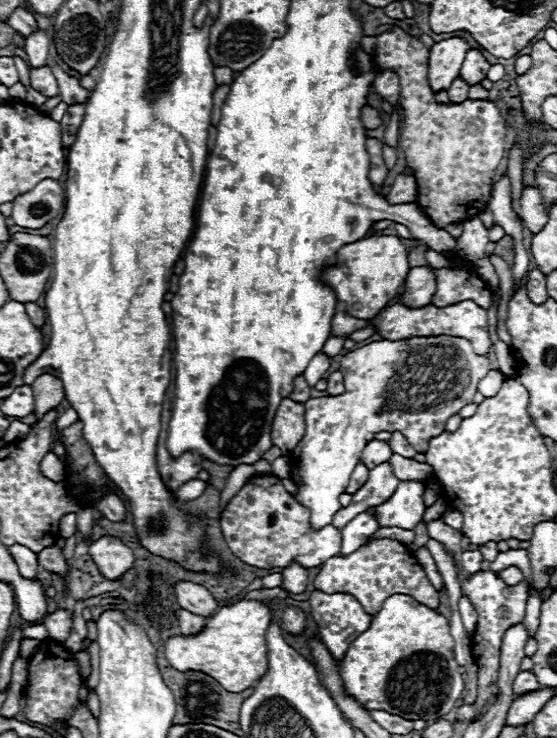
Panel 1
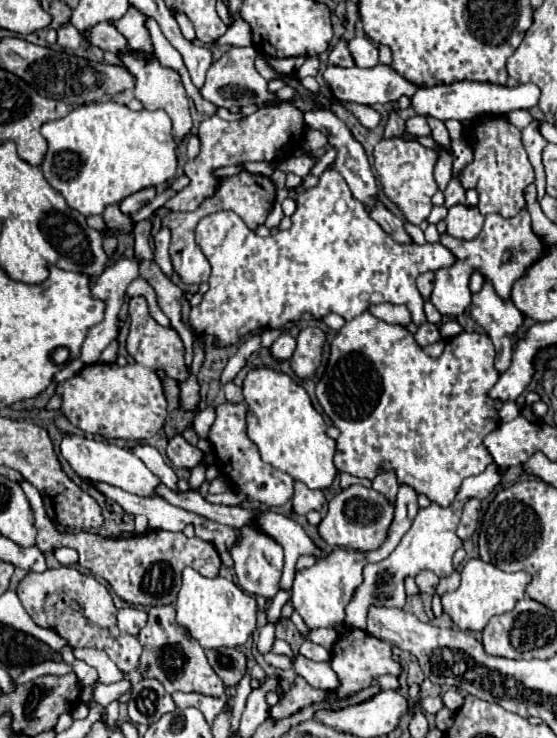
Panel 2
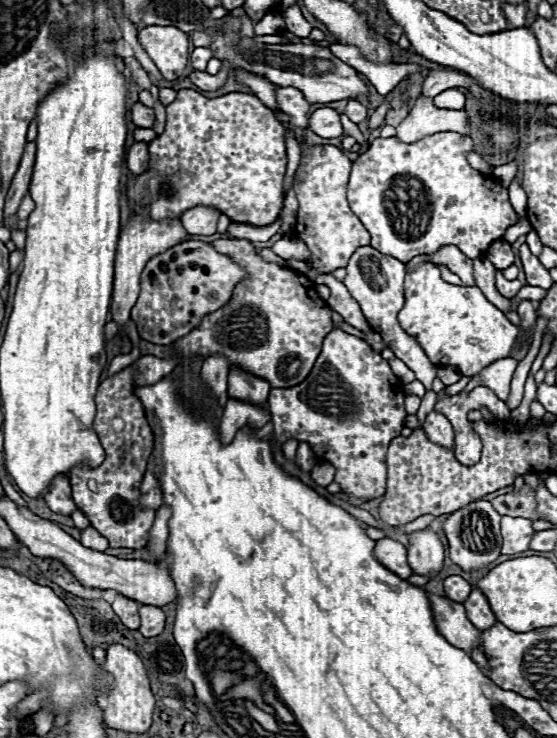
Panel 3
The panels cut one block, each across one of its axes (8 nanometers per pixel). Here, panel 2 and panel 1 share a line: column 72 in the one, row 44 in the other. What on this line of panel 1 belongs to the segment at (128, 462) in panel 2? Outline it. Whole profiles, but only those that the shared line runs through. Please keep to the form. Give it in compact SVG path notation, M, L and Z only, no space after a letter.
M458 36L440 40L432 46L428 62L428 80L434 92L446 90L452 84L452 80L460 76L460 68L468 50L470 44Z

